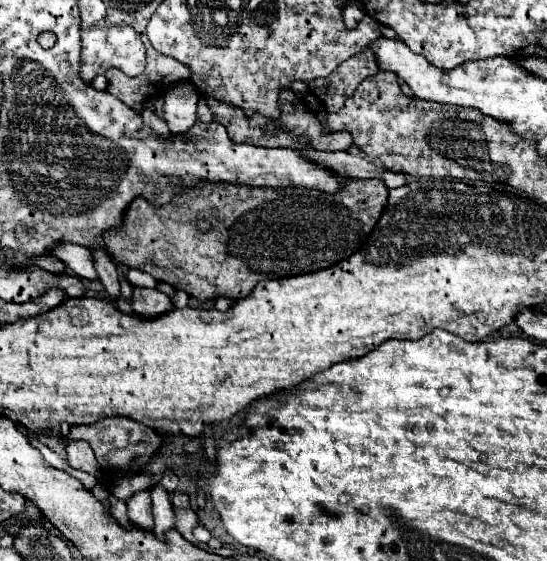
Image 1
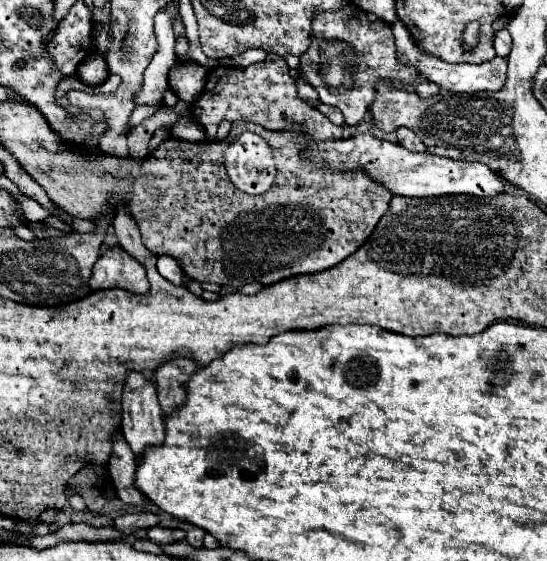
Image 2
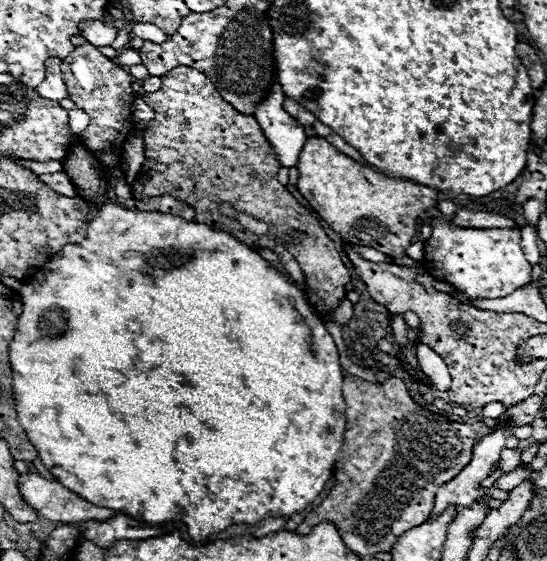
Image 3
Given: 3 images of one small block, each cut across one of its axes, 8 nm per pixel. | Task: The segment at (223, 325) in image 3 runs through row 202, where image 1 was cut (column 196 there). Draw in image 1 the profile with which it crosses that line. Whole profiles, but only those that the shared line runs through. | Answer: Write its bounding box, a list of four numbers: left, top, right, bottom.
[164,82,199,134]

